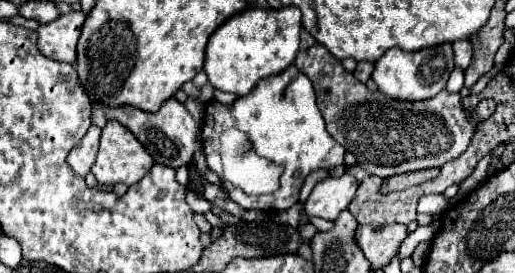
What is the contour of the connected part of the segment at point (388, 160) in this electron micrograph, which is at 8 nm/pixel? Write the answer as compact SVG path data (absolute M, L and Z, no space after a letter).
M321 44L299 50L295 66L313 82L319 110L329 134L357 158L369 174L391 178L413 170L441 168L461 156L477 130L477 124L495 112L493 100L481 100L477 108L465 110L457 92L441 90L431 100L403 102L385 94L371 92Z

